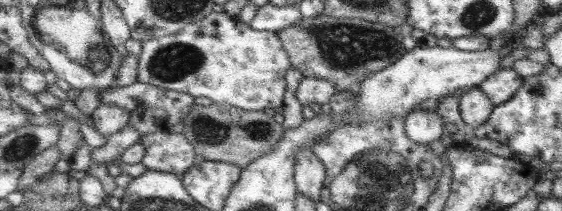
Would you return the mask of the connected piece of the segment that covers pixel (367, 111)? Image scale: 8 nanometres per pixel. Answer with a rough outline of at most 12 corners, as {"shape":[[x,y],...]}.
{"shape":[[415,45],[361,81],[363,120],[406,116],[424,99],[481,84],[489,48]]}

